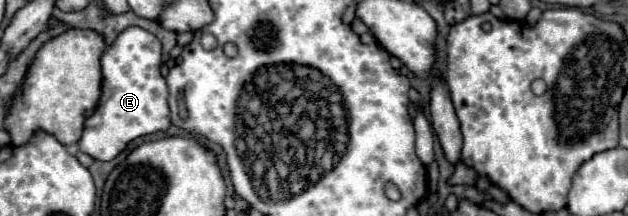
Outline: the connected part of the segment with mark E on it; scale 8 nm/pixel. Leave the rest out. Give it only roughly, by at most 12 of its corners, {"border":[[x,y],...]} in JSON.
{"border":[[127,27],[101,55],[77,149],[111,161],[171,125],[159,39]]}

